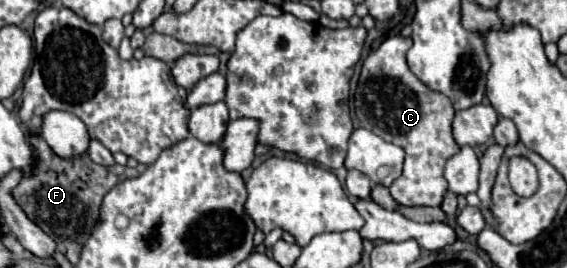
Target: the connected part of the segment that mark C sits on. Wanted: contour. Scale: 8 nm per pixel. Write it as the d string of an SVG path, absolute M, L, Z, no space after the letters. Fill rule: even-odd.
M389 36L365 58L355 90L355 116L363 128L405 150L403 174L391 184L391 196L403 206L441 206L447 194L443 178L445 158L451 158L459 150L451 134L455 108L445 94L427 88L409 70L405 54L411 44L411 38Z

